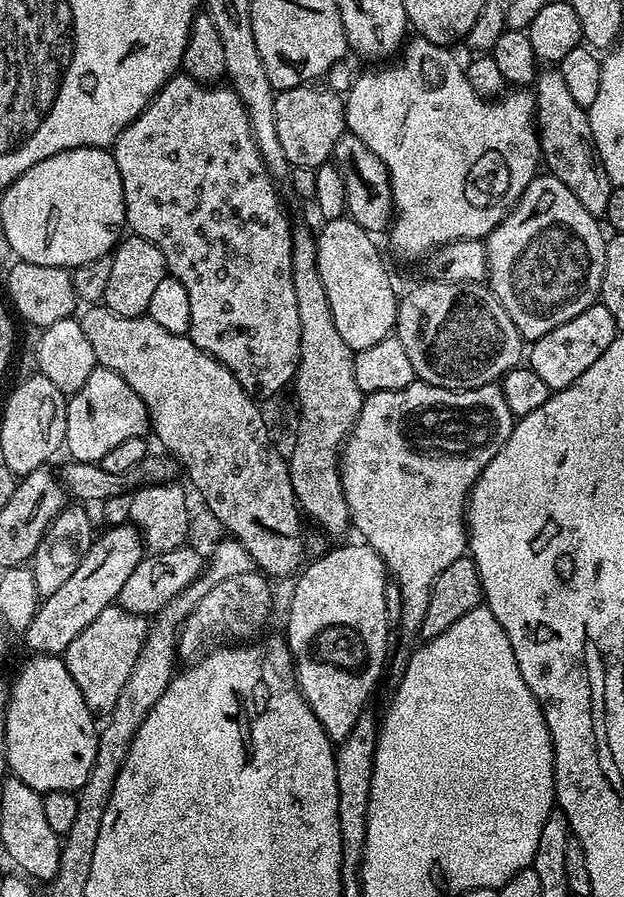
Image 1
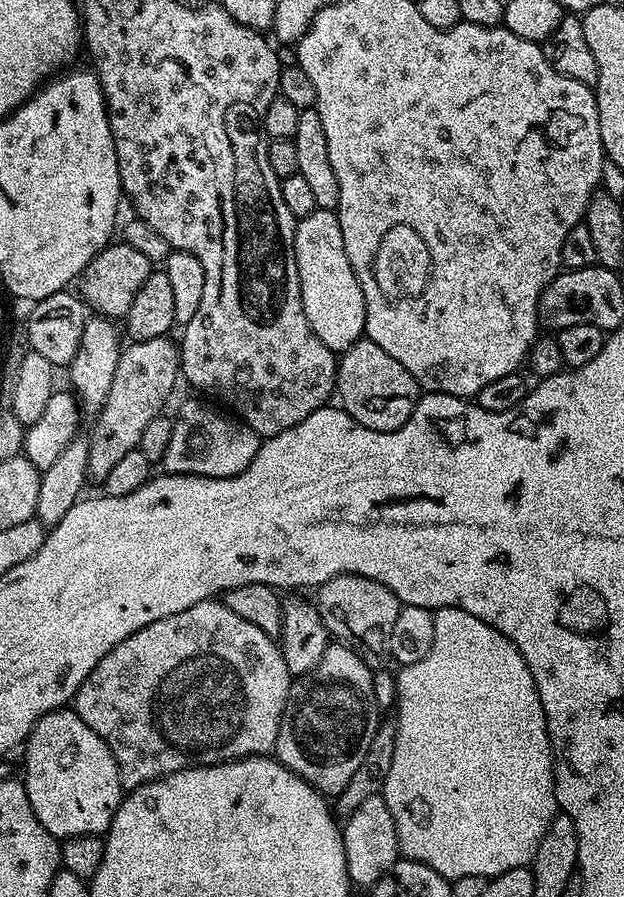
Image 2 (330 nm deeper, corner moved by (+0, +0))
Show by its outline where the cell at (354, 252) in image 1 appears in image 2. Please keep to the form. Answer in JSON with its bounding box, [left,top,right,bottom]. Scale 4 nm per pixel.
[294,208,366,354]

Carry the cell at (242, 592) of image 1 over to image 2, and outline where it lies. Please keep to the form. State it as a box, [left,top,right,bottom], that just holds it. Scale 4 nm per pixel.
[74,599,294,790]

